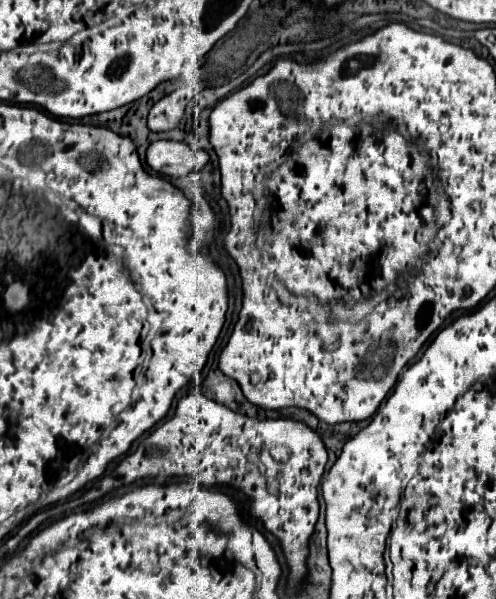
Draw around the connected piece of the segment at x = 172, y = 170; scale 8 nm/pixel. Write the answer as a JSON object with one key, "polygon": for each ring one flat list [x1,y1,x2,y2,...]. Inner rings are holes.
{"polygon":[[158,140,152,142,146,150,146,164,166,178,180,178,186,176,208,162,208,154,194,152,184,142,172,140]]}

